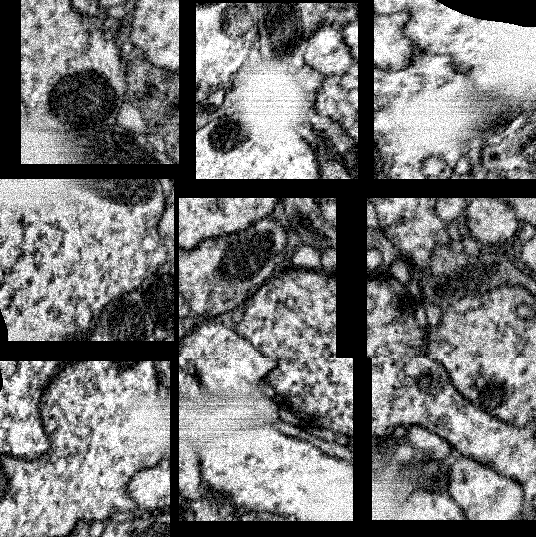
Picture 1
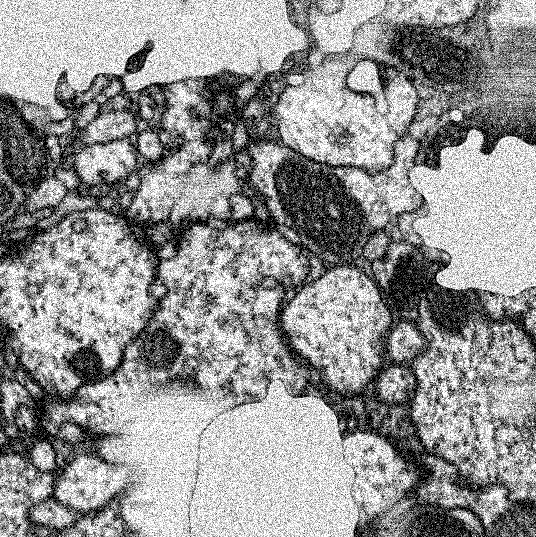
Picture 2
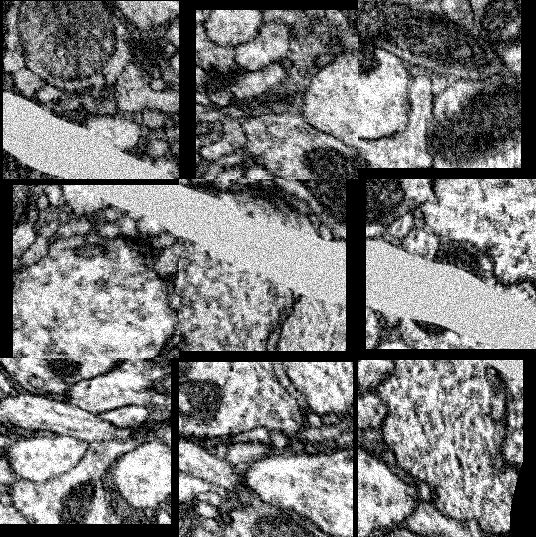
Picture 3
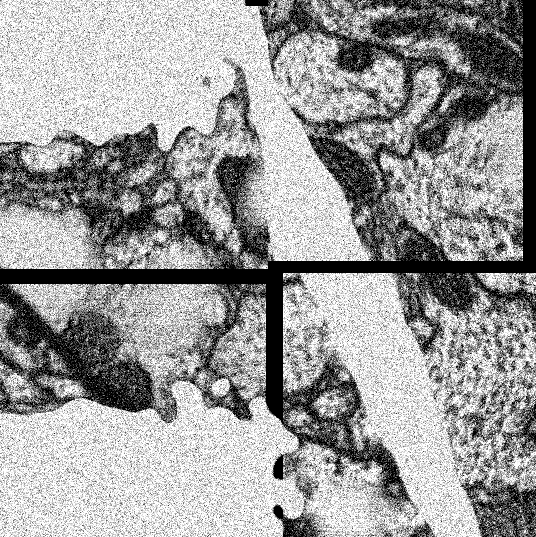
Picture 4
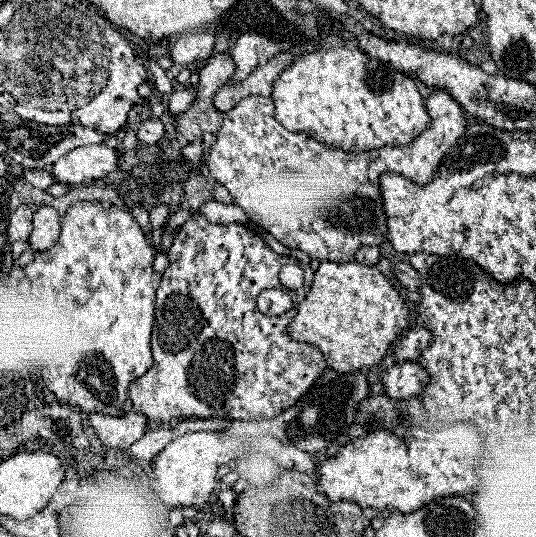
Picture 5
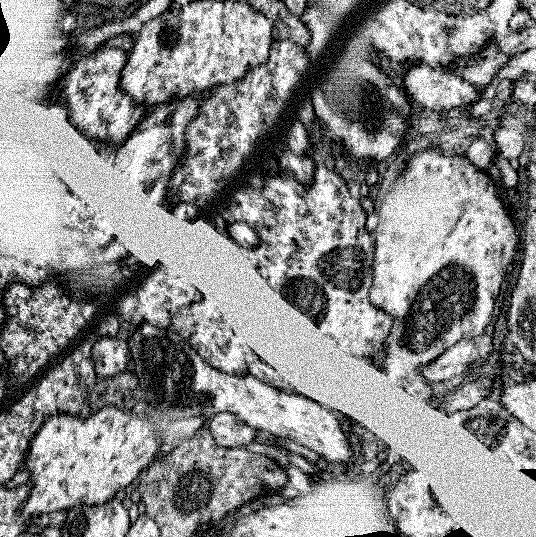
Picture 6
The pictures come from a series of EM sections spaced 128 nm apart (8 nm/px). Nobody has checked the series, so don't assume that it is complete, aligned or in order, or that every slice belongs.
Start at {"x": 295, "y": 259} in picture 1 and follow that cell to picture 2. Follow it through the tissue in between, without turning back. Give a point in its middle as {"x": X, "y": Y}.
{"x": 242, "y": 209}

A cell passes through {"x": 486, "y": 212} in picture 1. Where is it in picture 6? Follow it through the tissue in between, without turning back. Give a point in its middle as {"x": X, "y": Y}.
{"x": 438, "y": 90}

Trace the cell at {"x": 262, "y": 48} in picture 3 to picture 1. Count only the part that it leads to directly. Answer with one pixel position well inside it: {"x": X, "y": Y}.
{"x": 323, "y": 52}

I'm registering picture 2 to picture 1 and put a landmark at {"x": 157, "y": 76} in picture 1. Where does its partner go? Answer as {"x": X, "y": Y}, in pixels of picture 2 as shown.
{"x": 458, "y": 36}

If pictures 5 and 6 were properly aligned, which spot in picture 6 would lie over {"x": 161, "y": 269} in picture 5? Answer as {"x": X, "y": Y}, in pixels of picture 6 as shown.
{"x": 369, "y": 222}

